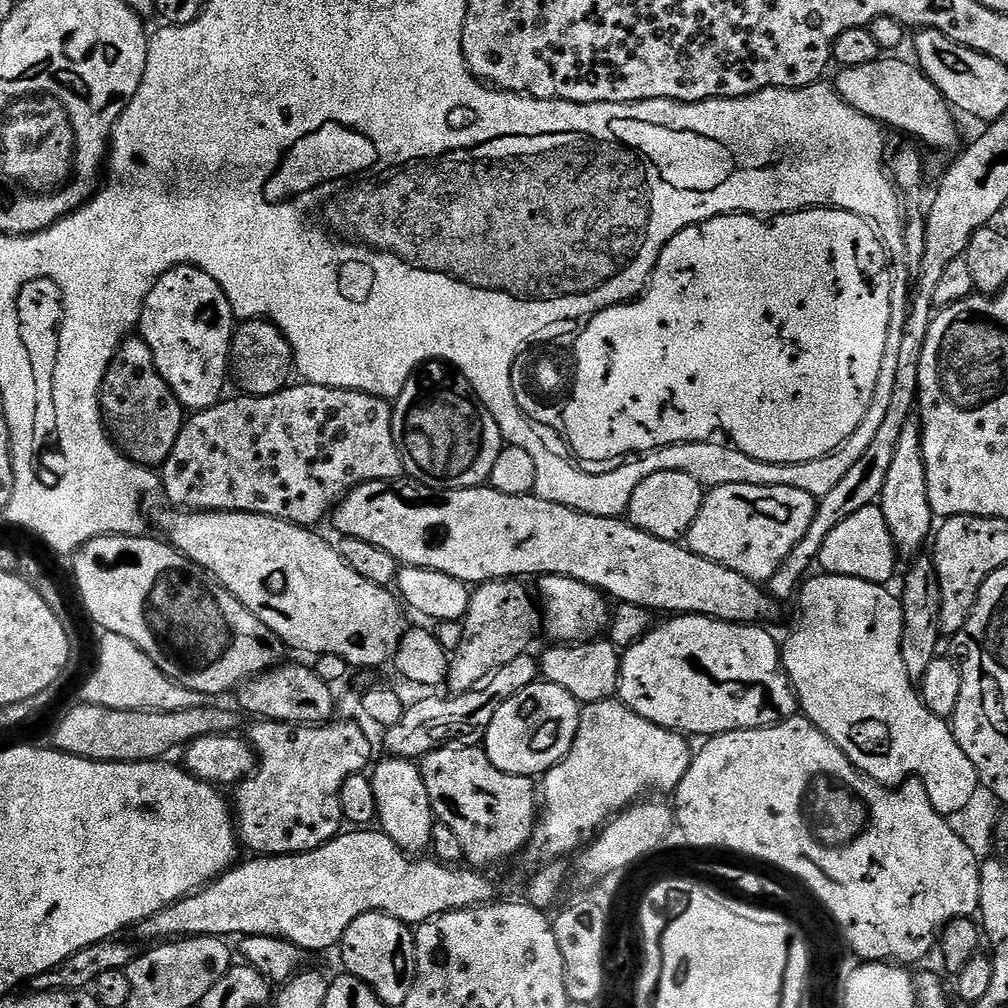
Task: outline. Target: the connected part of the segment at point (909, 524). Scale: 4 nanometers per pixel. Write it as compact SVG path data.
M910 418L902 426L902 434L898 437L898 446L894 446L894 458L890 461L890 470L886 473L886 482L880 491L878 503L886 518L886 526L890 526L897 553L917 553L924 539L926 542L933 535L934 517L926 490L926 466L919 419Z

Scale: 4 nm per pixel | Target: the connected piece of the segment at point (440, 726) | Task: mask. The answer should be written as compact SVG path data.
M525 654L518 658L506 662L506 666L502 666L497 672L492 673L488 679L477 684L469 692L461 692L459 694L449 695L449 700L443 700L440 696L432 696L436 694L428 694L425 700L416 700L407 705L402 714L402 718L398 718L398 722L394 722L394 726L390 726L383 733L384 744L389 748L391 755L396 758L415 761L422 758L428 752L432 752L435 748L445 746L476 746L481 743L482 737L487 732L490 722L496 713L496 707L502 702L506 702L510 698L514 698L514 694L518 694L518 690L526 690L526 686L537 683L538 680L538 660L535 655Z

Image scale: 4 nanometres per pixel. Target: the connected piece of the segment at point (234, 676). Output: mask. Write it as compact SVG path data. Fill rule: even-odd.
M148 534L142 536L99 536L75 553L76 588L80 591L80 600L84 603L89 618L100 627L100 630L113 632L130 642L134 642L134 646L143 650L171 680L176 681L183 688L200 692L205 698L220 696L223 692L230 691L232 687L235 689L237 686L277 667L285 659L283 656L284 652L286 653L286 645L278 638L278 634L274 634L274 630L270 630L270 626L266 626L261 620L254 618L254 614L250 614L250 610L246 610L246 606L242 606L242 602L238 602L238 598L234 598L234 594L230 594L230 590L223 588L211 572L198 566L190 558L183 556L171 543L165 542L163 544L162 541L151 540L150 537L151 535Z

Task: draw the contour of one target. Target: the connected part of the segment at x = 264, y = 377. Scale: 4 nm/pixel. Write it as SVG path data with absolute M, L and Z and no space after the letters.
M267 318L246 320L235 325L232 333L230 376L245 396L269 396L289 387L294 376L294 357L290 342L277 324Z

